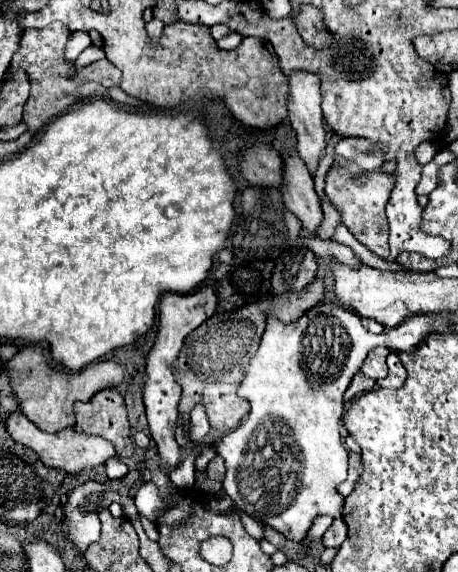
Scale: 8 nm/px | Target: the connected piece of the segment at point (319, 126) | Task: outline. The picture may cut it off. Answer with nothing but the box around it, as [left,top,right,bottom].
[289,72,325,176]

